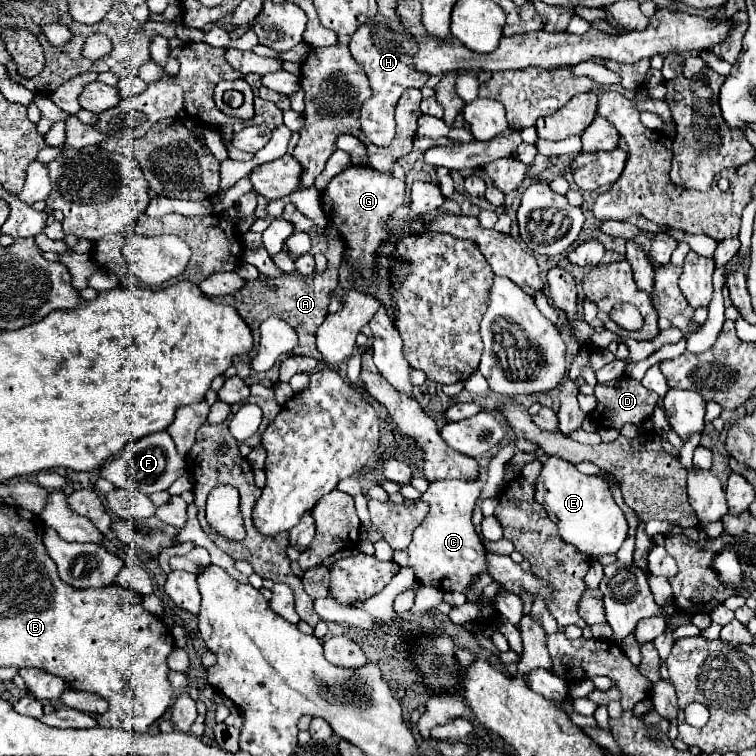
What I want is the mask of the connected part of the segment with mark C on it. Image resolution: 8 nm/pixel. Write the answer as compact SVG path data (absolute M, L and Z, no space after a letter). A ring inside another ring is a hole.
M490 458L480 460L480 480L466 482L466 480L440 480L428 486L422 494L422 500L430 506L426 520L414 530L414 538L406 550L394 550L394 562L398 566L408 566L414 570L416 580L422 586L436 586L446 592L464 592L470 584L472 576L486 574L484 554L486 548L472 526L472 508L474 500L478 498L486 478L488 478L488 464Z

